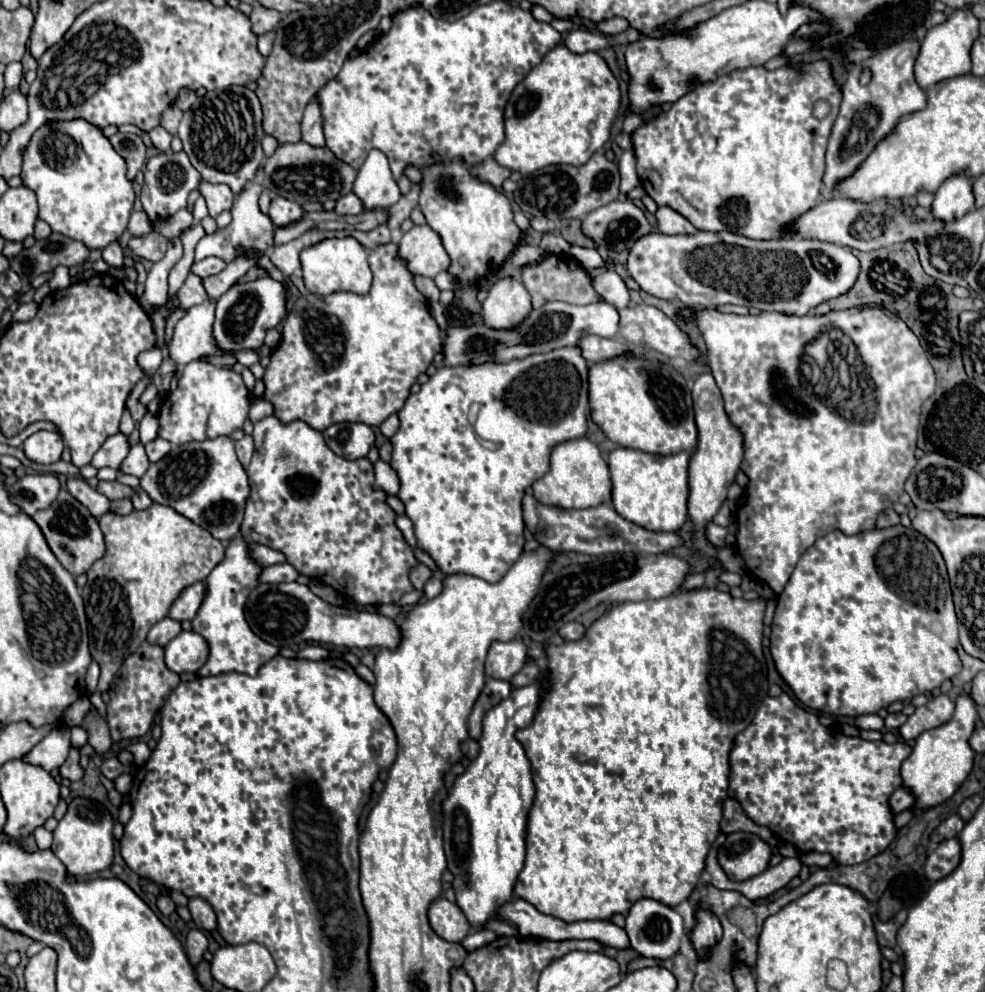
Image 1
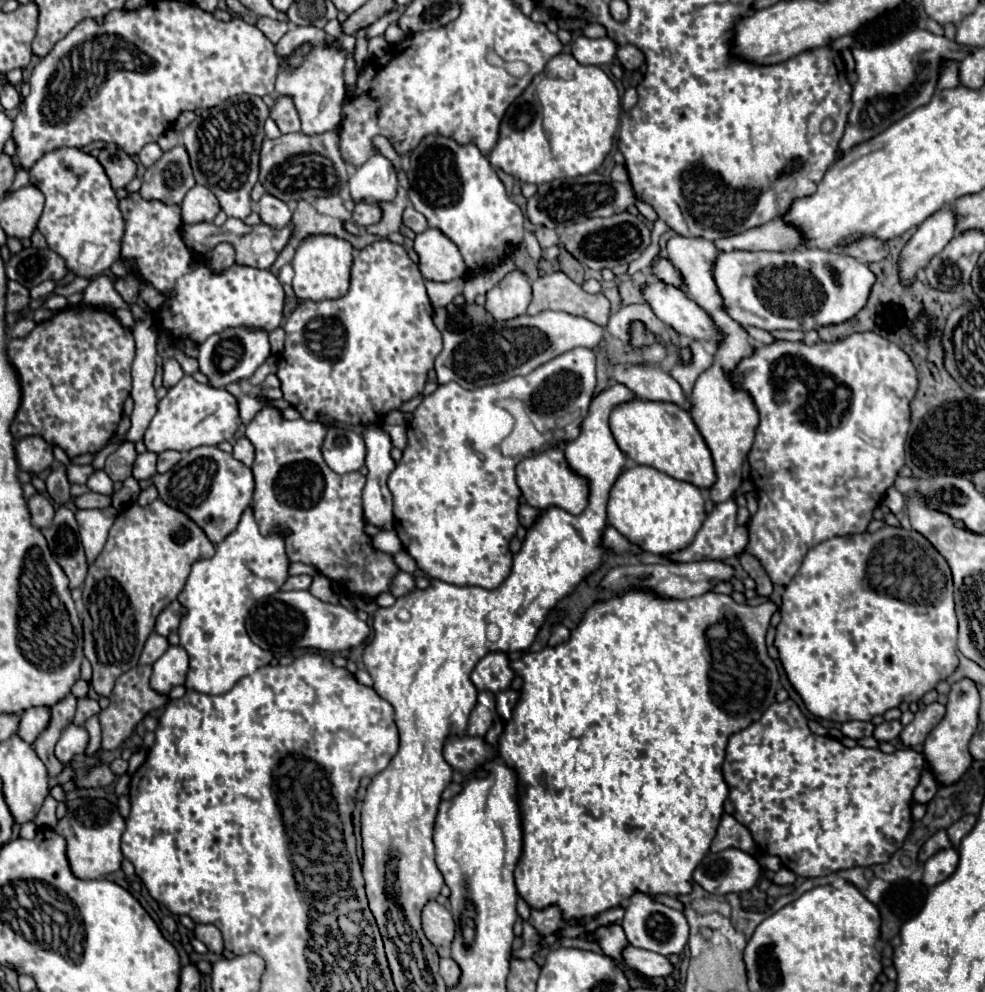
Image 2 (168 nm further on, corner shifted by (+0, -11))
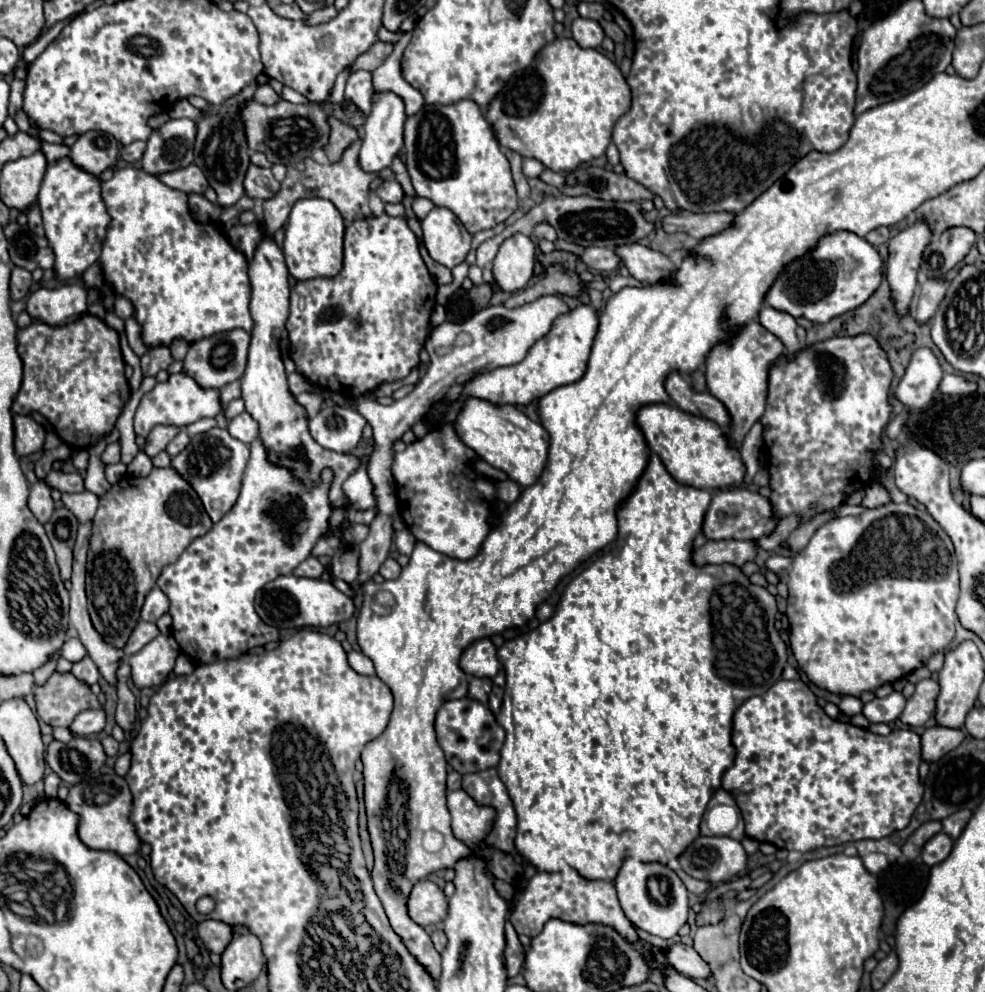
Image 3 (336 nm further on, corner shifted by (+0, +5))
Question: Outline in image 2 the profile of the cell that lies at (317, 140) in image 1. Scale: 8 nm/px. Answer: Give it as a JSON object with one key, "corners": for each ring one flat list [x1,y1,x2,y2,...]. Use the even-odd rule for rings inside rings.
{"corners":[[332,44,312,46,298,66,290,66,290,56,280,58,280,68,276,76,276,92,292,98,300,122,302,132,326,132,336,130,342,120,342,102,346,100,344,88,344,62,348,58,346,48,336,48]]}

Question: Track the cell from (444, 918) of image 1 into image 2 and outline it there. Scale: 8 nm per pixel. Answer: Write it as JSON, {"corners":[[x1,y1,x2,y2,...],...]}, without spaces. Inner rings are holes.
{"corners":[[430,900,422,908,422,928,426,938,434,946,448,946,454,940,454,920,452,914,438,904,436,900]]}

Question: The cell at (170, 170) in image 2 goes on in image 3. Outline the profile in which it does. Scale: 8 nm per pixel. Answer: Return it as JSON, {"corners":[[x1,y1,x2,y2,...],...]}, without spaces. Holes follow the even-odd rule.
{"corners":[[188,118,168,120,152,132,142,156,142,170,154,176,174,172,192,164,196,122]]}

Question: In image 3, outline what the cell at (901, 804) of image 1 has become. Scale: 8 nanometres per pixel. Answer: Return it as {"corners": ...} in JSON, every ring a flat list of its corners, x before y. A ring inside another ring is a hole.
{"corners":[[932,726,922,734,922,760,932,764,956,748,964,738,964,730]]}

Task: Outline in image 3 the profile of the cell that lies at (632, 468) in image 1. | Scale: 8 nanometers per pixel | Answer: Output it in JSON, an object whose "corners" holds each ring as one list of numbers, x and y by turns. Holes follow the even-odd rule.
{"corners":[[650,454,634,490,618,504,616,548,610,554,598,558,590,568,586,568,568,584,560,604,556,606,556,614,548,622,520,638,506,640,504,646,498,648,498,656,506,670,506,694,502,700,502,710,496,716,498,724,506,730,506,740,500,750,498,774,508,788,518,818,516,850,538,872,558,872,562,866,572,866,576,872,580,872,580,876,584,876,584,880,612,882,620,870,620,864,628,856,662,864,680,856,680,852,684,852,684,848,688,848,688,844,698,838,706,806,714,790,722,786,724,772,734,762,730,732,736,708,748,698,764,694,776,680,780,680,782,668,786,664,786,644,774,628,778,610,776,598,762,586,748,582,746,588,748,578,738,570,738,566,722,564,698,568,690,562,692,540,702,530,702,520,708,504,708,490,676,482,664,468,658,454]]}

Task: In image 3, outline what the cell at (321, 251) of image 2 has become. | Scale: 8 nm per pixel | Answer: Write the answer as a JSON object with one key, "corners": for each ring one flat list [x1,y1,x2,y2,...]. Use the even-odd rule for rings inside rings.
{"corners":[[324,198,298,200,290,212,284,238,284,256,290,274,296,280,328,278,342,270,342,244,344,244,344,220,336,206]]}

